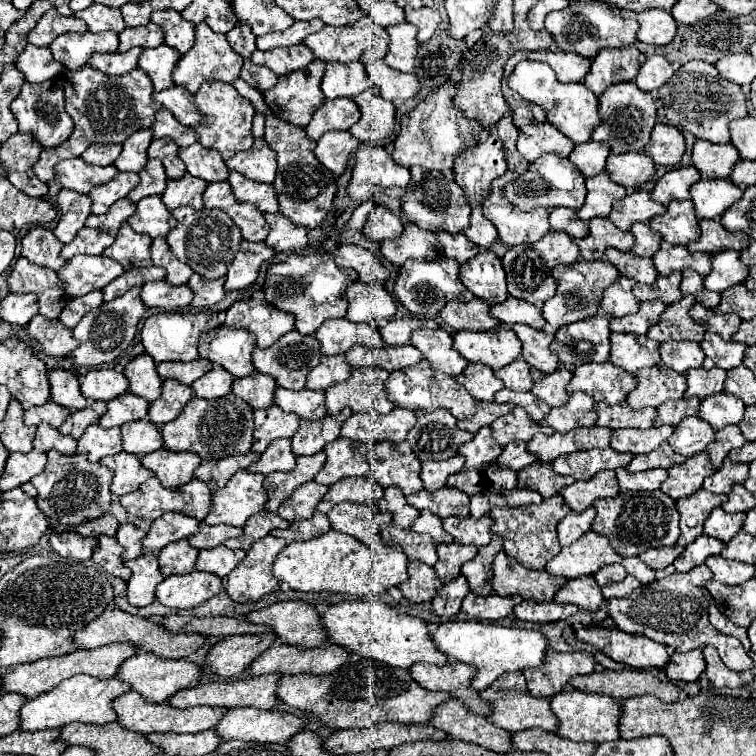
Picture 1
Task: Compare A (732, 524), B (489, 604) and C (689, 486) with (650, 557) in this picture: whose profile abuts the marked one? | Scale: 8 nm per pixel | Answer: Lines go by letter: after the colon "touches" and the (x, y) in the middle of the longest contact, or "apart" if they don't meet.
A: apart
B: apart
C: apart

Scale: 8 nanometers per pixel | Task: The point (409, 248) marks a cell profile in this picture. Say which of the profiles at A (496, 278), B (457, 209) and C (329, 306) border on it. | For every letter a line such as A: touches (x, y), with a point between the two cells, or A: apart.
A: apart
B: touches (420, 227)
C: apart

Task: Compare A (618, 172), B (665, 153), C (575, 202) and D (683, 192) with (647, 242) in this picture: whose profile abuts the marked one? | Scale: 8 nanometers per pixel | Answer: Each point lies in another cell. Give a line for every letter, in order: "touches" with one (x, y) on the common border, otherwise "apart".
A: apart
B: apart
C: apart
D: apart

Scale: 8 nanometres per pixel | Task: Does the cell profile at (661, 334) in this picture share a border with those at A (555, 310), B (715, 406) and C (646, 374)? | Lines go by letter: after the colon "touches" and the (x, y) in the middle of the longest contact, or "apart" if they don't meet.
A: apart
B: apart
C: apart

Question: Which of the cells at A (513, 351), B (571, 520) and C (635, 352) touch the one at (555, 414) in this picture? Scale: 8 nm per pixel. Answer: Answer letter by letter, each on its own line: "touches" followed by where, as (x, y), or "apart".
A: apart
B: apart
C: apart

